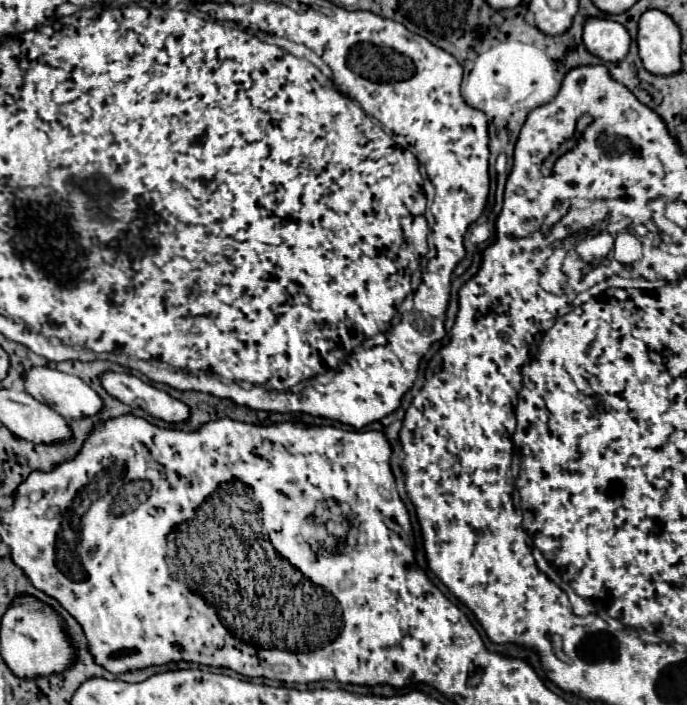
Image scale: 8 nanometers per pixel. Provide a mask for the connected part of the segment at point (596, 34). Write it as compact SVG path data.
M587 17L583 25L583 43L589 53L605 61L621 61L629 51L631 37L627 29L613 19Z

